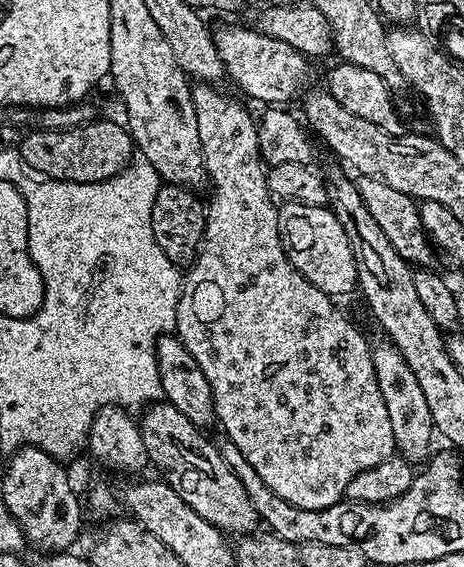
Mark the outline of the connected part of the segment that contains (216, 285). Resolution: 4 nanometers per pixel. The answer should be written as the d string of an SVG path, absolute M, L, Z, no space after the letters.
M250 116L239 117L239 125L235 125L235 137L231 137L231 129L227 129L227 141L219 141L219 137L215 137L215 129L207 129L207 137L203 137L200 141L203 145L203 167L209 181L215 184L215 198L212 199L211 205L206 206L205 209L205 224L203 226L203 239L199 247L198 254L193 264L186 270L185 276L181 281L181 288L179 291L179 302L177 303L177 315L175 316L175 329L177 336L182 341L183 346L193 355L193 359L197 359L197 363L201 367L201 371L205 375L205 379L211 388L211 394L215 400L215 417L217 421L223 424L222 432L225 436L237 447L237 451L241 451L241 455L245 455L245 459L249 463L249 467L253 471L257 471L257 475L265 483L265 487L269 487L276 497L280 497L282 501L287 502L288 505L295 505L298 509L324 509L336 503L346 494L347 485L354 479L361 471L365 471L369 467L377 467L377 463L387 460L392 456L396 450L396 443L393 435L393 428L390 426L389 413L386 410L385 399L382 398L381 391L378 390L377 379L374 375L374 363L372 361L372 346L367 346L367 341L342 317L341 314L335 310L336 302L332 300L326 293L322 293L317 287L310 285L291 265L291 260L287 257L287 252L283 249L283 243L279 236L279 209L276 202L269 196L267 188L267 176L265 172L264 162L259 156L256 138L253 136L253 121Z

